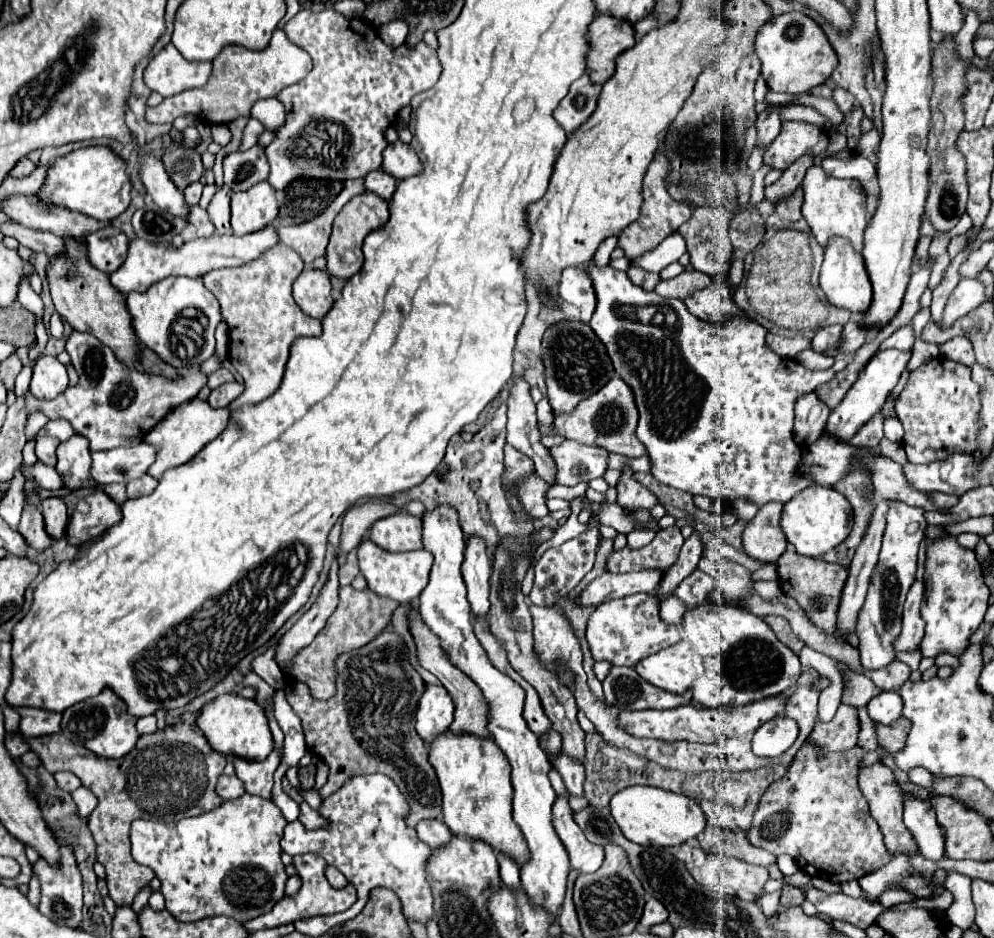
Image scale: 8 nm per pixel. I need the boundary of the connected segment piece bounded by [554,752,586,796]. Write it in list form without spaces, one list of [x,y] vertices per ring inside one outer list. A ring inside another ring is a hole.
[[[560,752],[560,754],[554,758],[554,766],[556,766],[556,770],[560,772],[560,776],[562,776],[562,780],[564,780],[564,786],[566,786],[566,790],[568,790],[568,794],[570,794],[570,796],[584,796],[584,794],[582,794],[582,782],[586,780],[586,776],[584,776],[582,764],[574,762],[572,758],[568,758],[566,754]]]

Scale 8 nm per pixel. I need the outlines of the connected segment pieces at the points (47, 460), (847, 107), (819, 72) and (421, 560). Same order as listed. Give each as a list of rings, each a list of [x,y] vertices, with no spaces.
[[[50,436],[36,438],[36,456],[40,458],[40,462],[48,466],[56,466],[56,446],[58,444],[60,444],[58,438],[50,438]]]
[[[834,88],[832,100],[838,104],[838,108],[840,108],[844,114],[846,114],[846,112],[850,112],[850,110],[852,110],[852,106],[854,106],[854,96],[852,96],[850,92],[842,90],[842,88]]]
[[[788,12],[766,22],[766,26],[762,26],[762,30],[756,34],[754,54],[762,62],[762,78],[772,92],[804,94],[814,86],[824,84],[838,66],[838,58],[826,34],[802,12]]]
[[[366,540],[358,546],[358,560],[360,560],[360,572],[368,582],[368,588],[372,592],[376,592],[378,596],[386,596],[392,598],[400,604],[408,604],[412,600],[416,600],[422,590],[428,584],[428,574],[432,568],[432,554],[428,550],[414,550],[414,552],[386,552],[380,546],[376,546],[374,542]]]

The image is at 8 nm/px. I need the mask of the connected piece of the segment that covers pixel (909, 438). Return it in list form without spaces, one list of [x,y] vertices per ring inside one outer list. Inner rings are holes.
[[[934,358],[910,372],[908,384],[896,402],[896,414],[904,426],[904,450],[910,462],[930,464],[944,460],[950,452],[972,454],[978,434],[978,384],[970,378],[970,368],[948,358]]]

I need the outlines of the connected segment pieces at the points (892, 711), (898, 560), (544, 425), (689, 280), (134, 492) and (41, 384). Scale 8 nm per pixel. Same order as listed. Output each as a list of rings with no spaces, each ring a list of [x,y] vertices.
[[[880,692],[868,702],[868,716],[874,722],[890,724],[902,716],[902,698],[898,692]]]
[[[896,504],[886,514],[888,526],[882,540],[880,560],[874,568],[874,574],[870,578],[866,602],[862,606],[862,614],[858,614],[858,628],[856,636],[860,638],[860,656],[864,668],[884,668],[894,658],[894,638],[900,634],[900,622],[902,622],[902,606],[906,600],[906,594],[910,586],[916,580],[916,562],[918,562],[918,546],[926,536],[926,516],[924,508]]]
[[[544,396],[537,404],[536,404],[536,414],[538,424],[541,424],[539,427],[539,431],[541,436],[551,436],[552,435],[552,427],[553,423],[553,411],[549,404],[549,399],[547,396]]]
[[[684,272],[672,280],[662,280],[654,292],[664,296],[664,298],[686,298],[688,294],[692,294],[694,290],[700,290],[700,288],[706,288],[710,284],[710,276],[702,274],[702,272]]]
[[[144,474],[140,480],[128,482],[126,492],[128,492],[128,498],[140,498],[140,496],[146,496],[146,494],[154,492],[156,486],[158,486],[158,480],[150,474]]]
[[[40,356],[34,364],[30,392],[42,400],[54,400],[68,388],[68,374],[64,364],[54,356]]]

